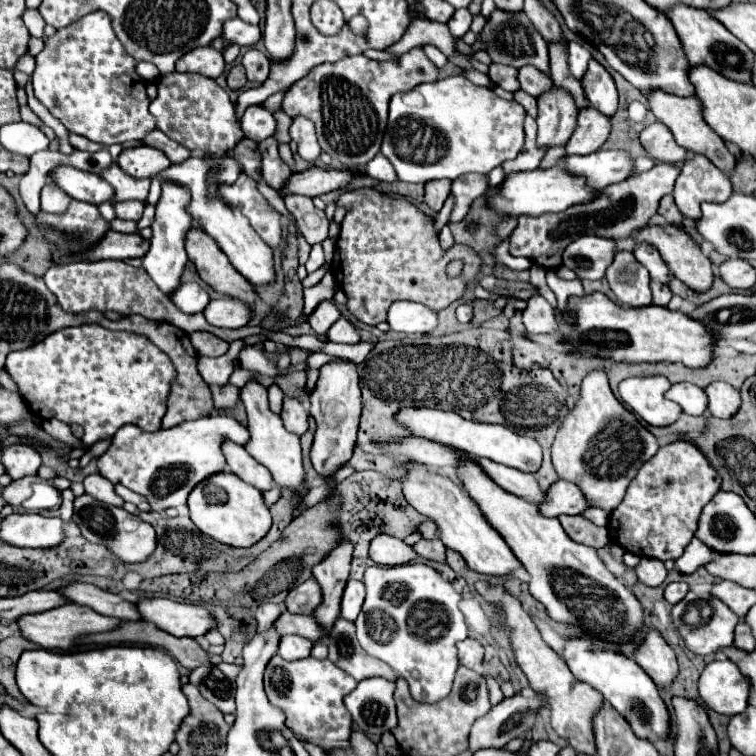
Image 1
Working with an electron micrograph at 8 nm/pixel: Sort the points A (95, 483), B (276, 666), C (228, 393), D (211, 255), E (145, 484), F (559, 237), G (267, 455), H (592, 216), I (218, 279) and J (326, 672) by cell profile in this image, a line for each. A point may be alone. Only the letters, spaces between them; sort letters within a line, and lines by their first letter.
A
B J
C
D I
E
F H
G

